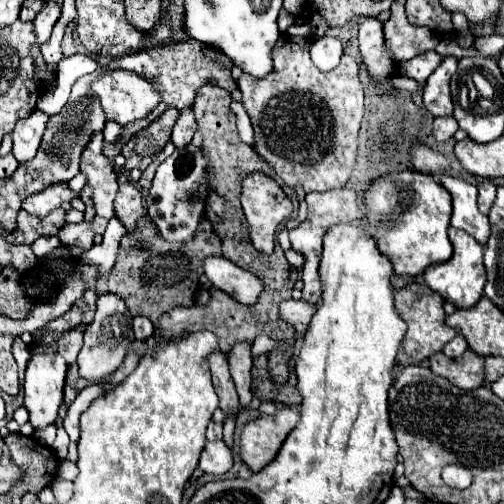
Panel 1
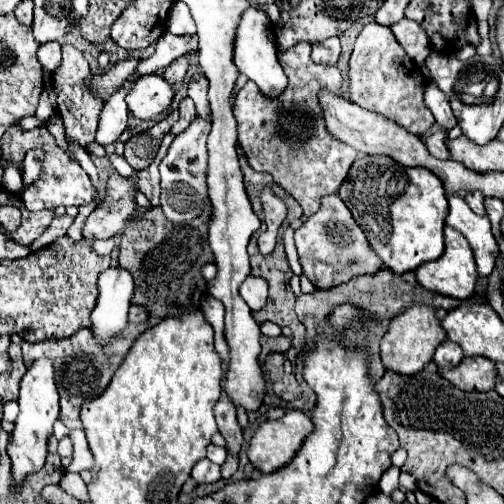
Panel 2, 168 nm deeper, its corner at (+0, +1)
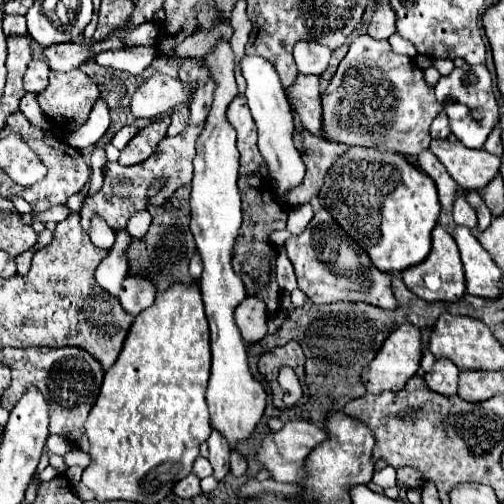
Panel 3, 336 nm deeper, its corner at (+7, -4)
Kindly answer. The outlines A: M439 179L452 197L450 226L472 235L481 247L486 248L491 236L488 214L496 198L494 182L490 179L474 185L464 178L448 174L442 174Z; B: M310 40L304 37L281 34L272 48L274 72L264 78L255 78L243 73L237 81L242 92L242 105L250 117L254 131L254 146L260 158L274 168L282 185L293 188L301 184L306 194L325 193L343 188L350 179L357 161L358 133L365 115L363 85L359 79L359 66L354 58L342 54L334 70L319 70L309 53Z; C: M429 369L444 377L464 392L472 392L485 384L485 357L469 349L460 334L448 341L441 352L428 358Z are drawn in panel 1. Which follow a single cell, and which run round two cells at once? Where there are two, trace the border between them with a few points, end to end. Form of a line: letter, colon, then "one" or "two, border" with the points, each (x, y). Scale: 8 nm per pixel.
A: two, border (476, 185), (476, 204), (478, 209), (487, 216)
B: one
C: two, border (468, 347), (457, 357), (447, 356), (440, 352)

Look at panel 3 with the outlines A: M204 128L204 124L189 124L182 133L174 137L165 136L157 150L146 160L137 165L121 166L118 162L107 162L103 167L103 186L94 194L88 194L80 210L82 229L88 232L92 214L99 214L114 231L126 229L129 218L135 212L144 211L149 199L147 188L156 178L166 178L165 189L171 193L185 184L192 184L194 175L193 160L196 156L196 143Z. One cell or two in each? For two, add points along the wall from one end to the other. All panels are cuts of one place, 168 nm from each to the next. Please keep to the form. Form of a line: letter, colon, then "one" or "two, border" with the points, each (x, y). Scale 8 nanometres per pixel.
A: one

